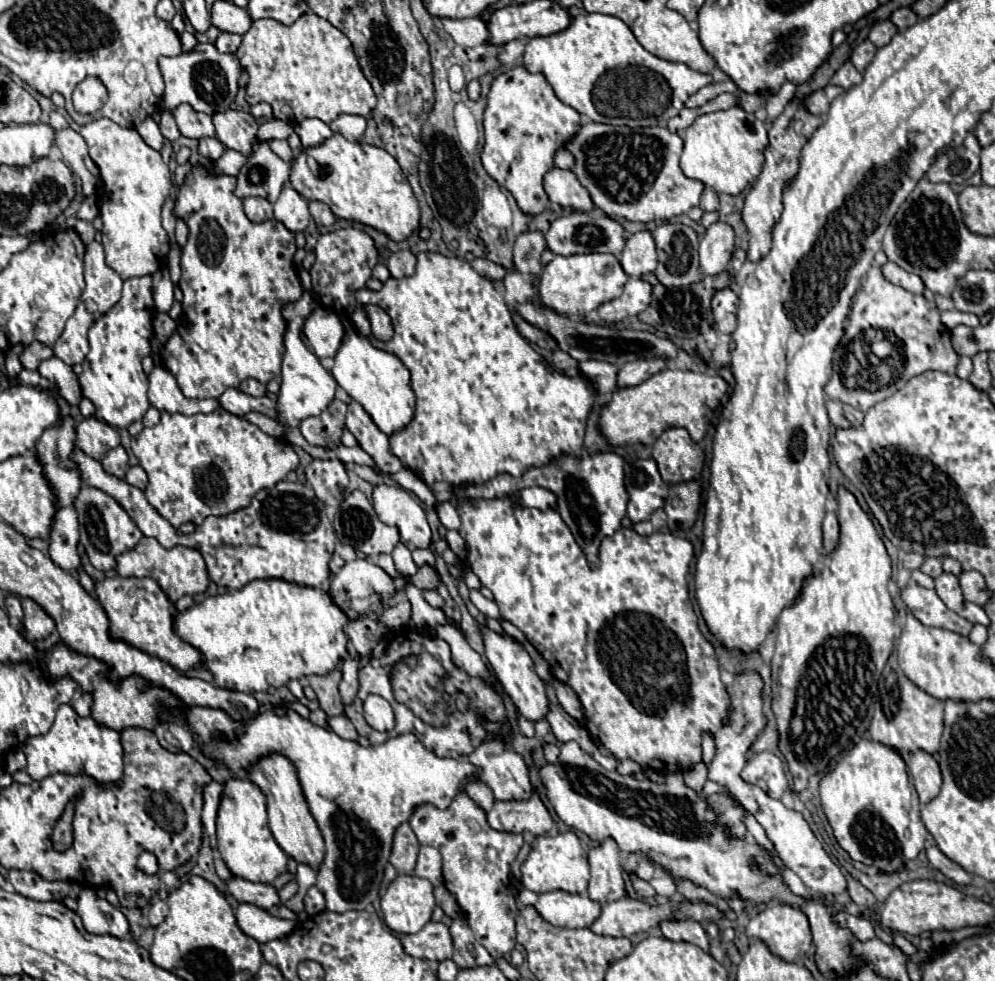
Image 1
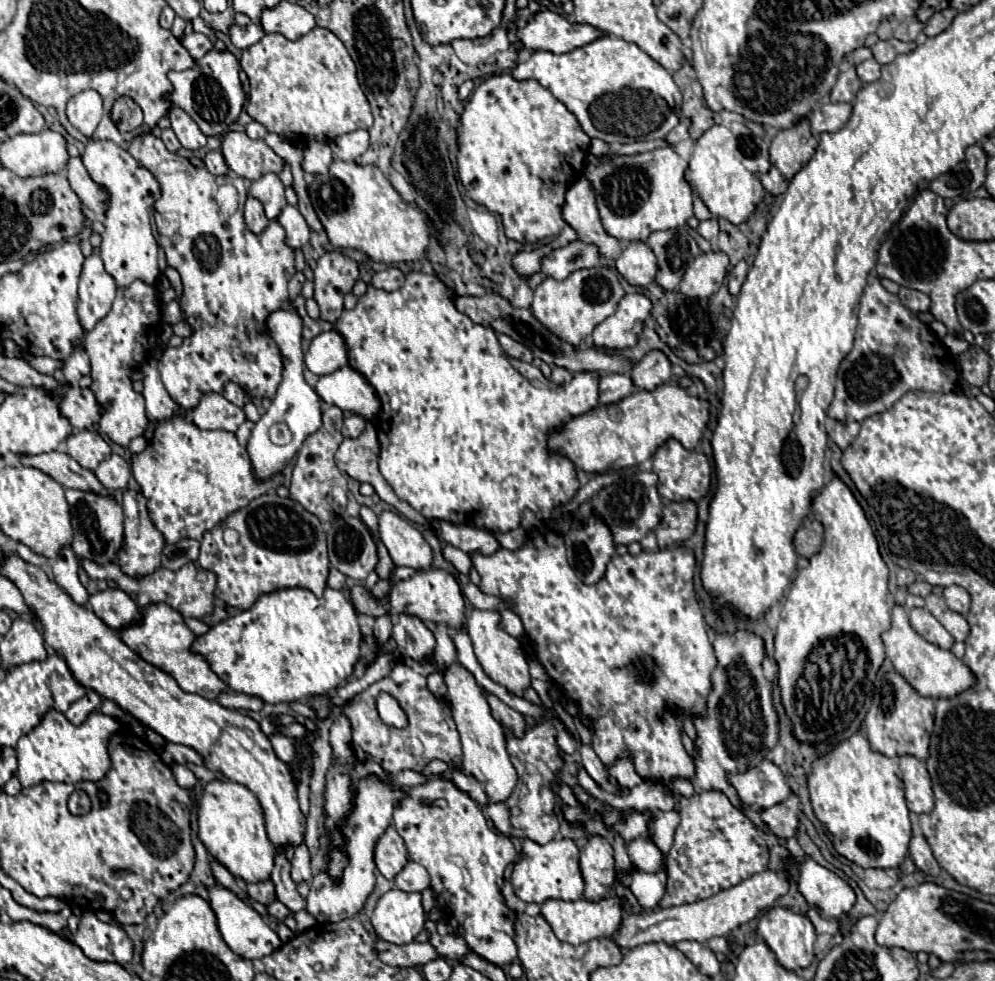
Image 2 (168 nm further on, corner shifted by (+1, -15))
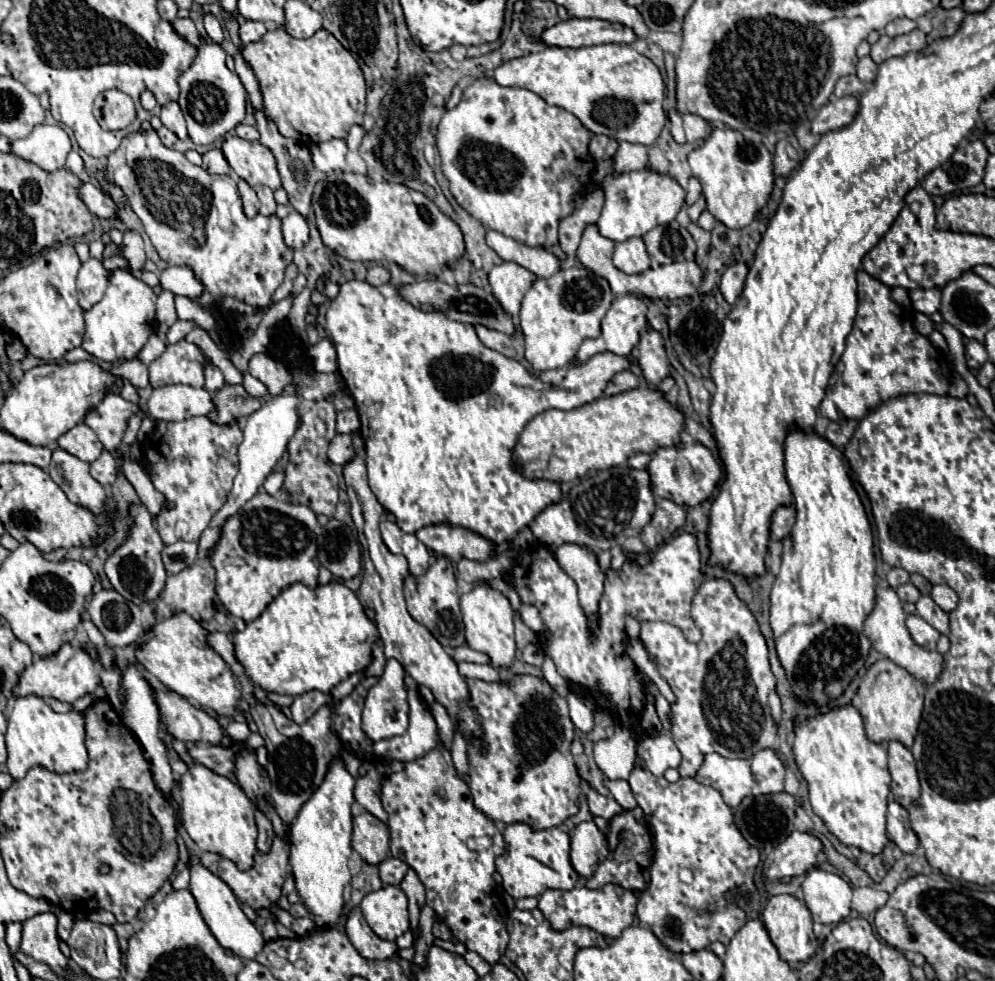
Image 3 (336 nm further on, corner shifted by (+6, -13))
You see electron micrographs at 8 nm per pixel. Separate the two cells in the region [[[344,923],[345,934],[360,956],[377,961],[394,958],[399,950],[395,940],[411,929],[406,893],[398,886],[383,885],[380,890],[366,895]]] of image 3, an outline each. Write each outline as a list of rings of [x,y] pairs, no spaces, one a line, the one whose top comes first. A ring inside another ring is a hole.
[[[383,885],[359,904],[362,915],[379,938],[395,941],[408,930],[408,898],[398,886]]]
[[[354,907],[344,923],[345,934],[363,958],[384,961],[396,956],[396,941],[379,938],[368,926],[360,907]]]

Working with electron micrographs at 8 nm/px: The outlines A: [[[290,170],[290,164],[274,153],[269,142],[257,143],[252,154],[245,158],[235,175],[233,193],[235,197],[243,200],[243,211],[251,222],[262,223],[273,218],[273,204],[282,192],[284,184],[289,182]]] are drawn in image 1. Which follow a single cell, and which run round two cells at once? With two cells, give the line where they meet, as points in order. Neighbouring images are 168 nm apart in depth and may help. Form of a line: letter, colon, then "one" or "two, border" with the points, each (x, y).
A: two, border (243, 200), (247, 196), (259, 196), (266, 198), (272, 204)

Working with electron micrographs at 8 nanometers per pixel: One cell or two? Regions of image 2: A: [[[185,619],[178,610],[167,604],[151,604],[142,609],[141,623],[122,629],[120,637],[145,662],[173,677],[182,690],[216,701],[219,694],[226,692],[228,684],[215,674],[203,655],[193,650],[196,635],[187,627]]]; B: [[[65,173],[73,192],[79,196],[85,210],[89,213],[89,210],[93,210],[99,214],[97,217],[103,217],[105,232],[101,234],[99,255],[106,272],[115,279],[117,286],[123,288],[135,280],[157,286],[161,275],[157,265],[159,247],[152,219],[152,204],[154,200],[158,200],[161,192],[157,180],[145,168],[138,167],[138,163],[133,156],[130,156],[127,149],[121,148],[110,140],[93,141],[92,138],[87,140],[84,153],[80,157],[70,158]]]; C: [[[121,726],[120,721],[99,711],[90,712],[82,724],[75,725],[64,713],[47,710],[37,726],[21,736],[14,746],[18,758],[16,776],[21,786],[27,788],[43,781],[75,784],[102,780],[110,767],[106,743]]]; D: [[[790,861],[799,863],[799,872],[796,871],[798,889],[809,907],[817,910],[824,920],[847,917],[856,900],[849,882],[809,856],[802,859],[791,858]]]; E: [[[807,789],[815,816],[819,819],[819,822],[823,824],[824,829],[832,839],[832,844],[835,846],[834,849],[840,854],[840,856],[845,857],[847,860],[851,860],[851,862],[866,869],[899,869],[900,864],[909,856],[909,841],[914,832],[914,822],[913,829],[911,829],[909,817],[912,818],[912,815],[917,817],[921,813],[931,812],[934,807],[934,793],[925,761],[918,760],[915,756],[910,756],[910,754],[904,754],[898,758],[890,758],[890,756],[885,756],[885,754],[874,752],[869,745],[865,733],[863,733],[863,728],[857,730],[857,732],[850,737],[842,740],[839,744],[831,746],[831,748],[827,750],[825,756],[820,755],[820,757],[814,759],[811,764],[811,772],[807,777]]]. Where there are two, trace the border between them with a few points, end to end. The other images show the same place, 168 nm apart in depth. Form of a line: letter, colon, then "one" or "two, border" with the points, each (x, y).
A: one
B: two, border (80, 157), (88, 175), (103, 187), (108, 194), (108, 205), (103, 216)
C: one
D: one
E: two, border (897, 758), (898, 774), (903, 785), (906, 808), (912, 814)

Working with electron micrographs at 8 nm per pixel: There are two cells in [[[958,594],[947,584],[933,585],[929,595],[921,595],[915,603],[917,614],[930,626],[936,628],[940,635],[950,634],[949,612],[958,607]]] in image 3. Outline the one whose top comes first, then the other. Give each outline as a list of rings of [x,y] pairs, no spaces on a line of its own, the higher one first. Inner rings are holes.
[[[947,584],[933,585],[929,596],[944,612],[953,612],[958,607],[958,594]]]
[[[921,595],[915,605],[917,614],[924,618],[930,626],[936,628],[940,635],[948,636],[950,634],[949,613],[944,612],[929,595]]]

